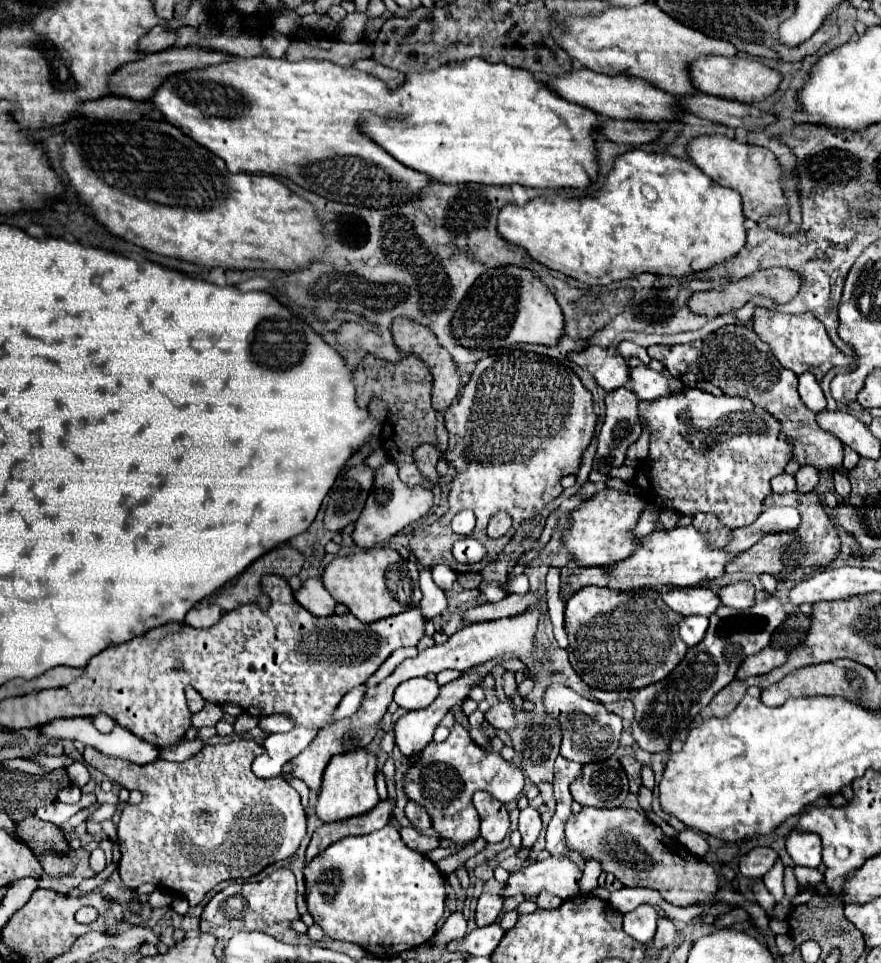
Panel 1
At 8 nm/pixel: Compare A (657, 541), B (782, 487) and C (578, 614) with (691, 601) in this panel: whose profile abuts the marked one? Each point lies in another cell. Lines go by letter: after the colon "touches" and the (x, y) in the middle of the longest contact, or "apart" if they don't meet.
A: touches (683, 587)
B: apart
C: touches (668, 605)

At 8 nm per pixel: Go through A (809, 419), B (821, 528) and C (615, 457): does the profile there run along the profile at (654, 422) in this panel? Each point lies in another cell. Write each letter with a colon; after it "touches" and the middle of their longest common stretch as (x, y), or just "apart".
A: touches (769, 413)
B: touches (763, 502)
C: touches (639, 416)

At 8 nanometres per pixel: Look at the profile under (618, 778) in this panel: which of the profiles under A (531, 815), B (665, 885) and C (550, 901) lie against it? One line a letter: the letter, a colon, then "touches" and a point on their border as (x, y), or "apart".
A: apart
B: touches (602, 807)
C: apart

